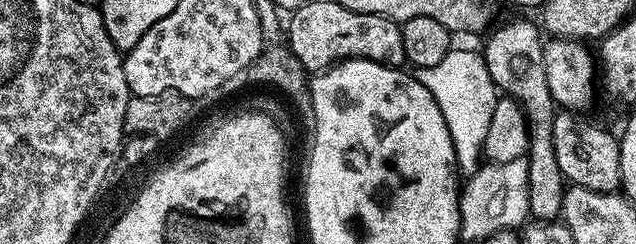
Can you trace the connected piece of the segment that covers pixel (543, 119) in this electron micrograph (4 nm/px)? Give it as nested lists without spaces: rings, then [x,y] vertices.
[[[523,18],[497,26],[486,35],[487,43],[481,46],[481,53],[497,90],[513,99],[527,118],[529,148],[525,157],[528,162],[530,217],[536,222],[554,222],[563,213],[565,179],[557,164],[557,152],[553,149],[553,120],[557,103],[549,92],[549,80],[545,80],[545,42],[539,39],[540,27]]]

